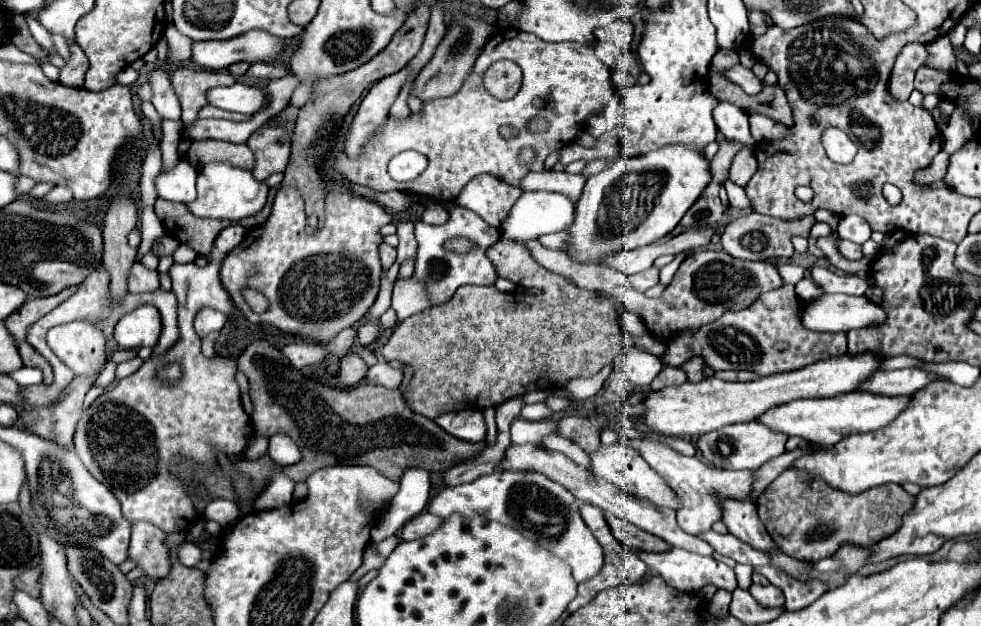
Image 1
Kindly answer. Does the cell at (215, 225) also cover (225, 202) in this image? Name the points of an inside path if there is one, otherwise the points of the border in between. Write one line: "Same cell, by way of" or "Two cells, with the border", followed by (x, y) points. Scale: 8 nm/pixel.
Two cells, with the border (186, 204), (187, 209), (197, 217), (228, 219), (231, 221), (240, 221), (241, 219), (252, 217), (259, 213), (265, 205)

